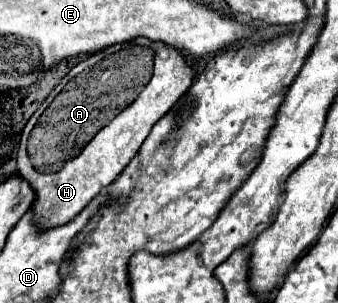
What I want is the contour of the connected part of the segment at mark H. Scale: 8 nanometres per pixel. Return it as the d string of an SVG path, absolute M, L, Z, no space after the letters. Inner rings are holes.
M155 42L155 62L151 70L151 82L139 90L139 98L135 98L127 110L119 110L119 114L115 114L115 118L111 118L111 122L107 122L107 126L103 126L103 130L99 130L99 134L95 134L95 138L91 138L91 142L87 142L87 146L83 146L83 150L79 150L79 154L71 158L67 166L63 166L63 170L55 170L55 174L39 174L39 170L31 166L31 158L17 158L19 176L25 178L37 192L33 214L41 228L53 228L69 222L103 188L107 188L139 152L153 124L173 108L173 104L191 88L193 78L197 76L195 68L185 60L185 56L163 42Z

